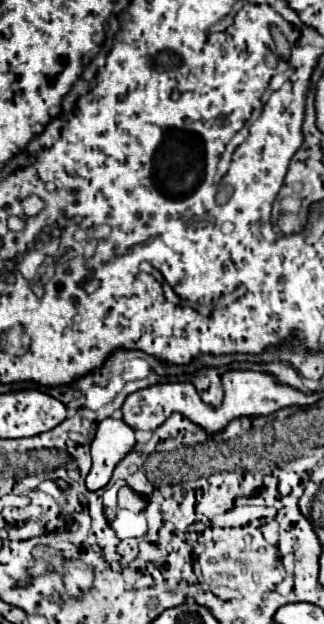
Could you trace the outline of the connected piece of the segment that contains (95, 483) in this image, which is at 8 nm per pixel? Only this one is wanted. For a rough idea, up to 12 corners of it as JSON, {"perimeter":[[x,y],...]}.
{"perimeter":[[88,474],[86,486],[100,490],[110,480],[108,474]]}

